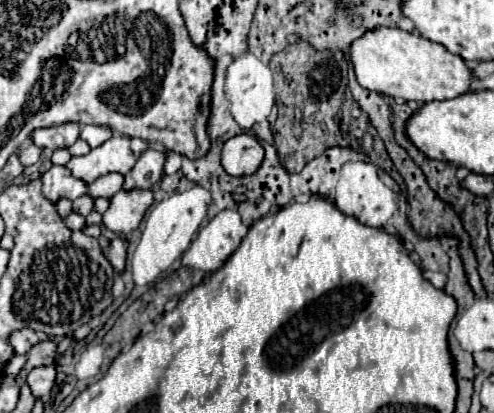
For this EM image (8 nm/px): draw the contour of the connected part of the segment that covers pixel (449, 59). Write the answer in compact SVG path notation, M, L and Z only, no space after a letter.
M376 27L376 31L370 31L352 43L350 57L356 69L358 83L388 97L430 103L436 99L454 99L472 91L474 73L472 69L468 69L460 55L450 53L440 43L432 43L422 35L406 33L402 29Z

